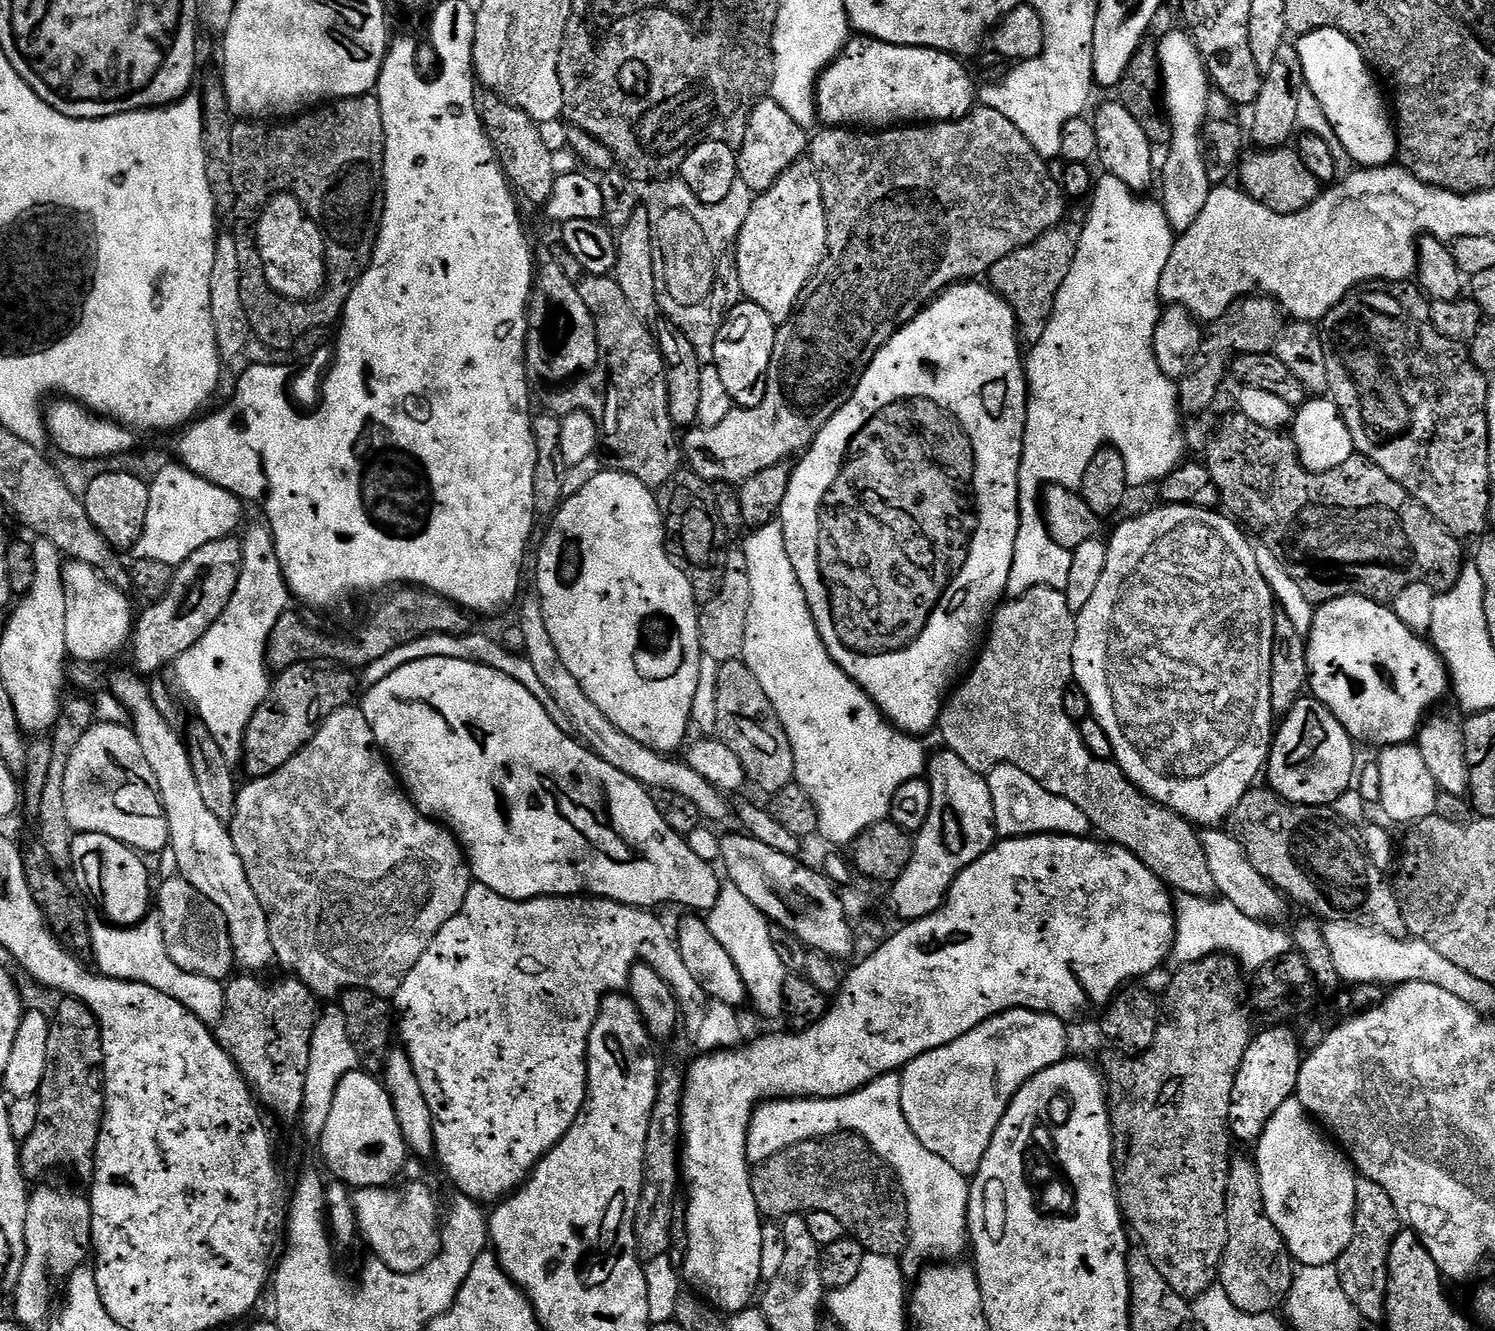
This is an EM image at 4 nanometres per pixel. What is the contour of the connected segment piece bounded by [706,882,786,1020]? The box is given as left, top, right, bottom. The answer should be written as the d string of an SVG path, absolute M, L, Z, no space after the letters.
M732 883L723 885L718 894L718 902L707 913L706 919L714 938L730 954L738 974L744 980L747 995L750 997L750 1004L757 1008L764 1016L770 1019L781 1019L784 1016L784 977L786 969L782 966L782 958L774 951L774 942L770 942L770 930L772 924L767 916L763 916Z

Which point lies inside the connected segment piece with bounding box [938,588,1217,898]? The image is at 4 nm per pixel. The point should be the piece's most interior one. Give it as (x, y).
(1010, 711)

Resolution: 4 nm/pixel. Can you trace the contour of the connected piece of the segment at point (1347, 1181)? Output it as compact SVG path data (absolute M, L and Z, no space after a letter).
M1289 1098L1274 1110L1254 1151L1266 1214L1277 1227L1295 1263L1335 1264L1354 1238L1358 1173L1352 1161L1317 1127L1313 1117L1295 1098Z

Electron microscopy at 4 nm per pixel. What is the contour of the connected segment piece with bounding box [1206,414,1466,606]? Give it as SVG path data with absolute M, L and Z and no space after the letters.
M1233 414L1233 416L1226 417L1221 422L1220 429L1213 434L1212 441L1208 444L1206 463L1220 491L1221 505L1225 509L1228 507L1227 511L1249 533L1257 532L1264 539L1261 540L1263 547L1269 548L1274 553L1274 558L1278 558L1278 562L1282 562L1282 566L1286 566L1290 578L1294 578L1294 582L1298 582L1298 586L1302 586L1302 594L1306 594L1306 598L1313 606L1350 595L1365 596L1368 600L1377 602L1391 602L1398 594L1402 594L1402 590L1406 590L1406 586L1411 584L1428 584L1437 590L1447 590L1454 586L1454 582L1458 582L1460 572L1466 563L1465 545L1457 540L1454 534L1450 534L1450 530L1446 530L1446 526L1442 526L1442 522L1438 522L1438 518L1434 518L1434 514L1430 514L1430 510L1422 507L1402 485L1389 478L1377 464L1365 460L1359 454L1354 454L1346 462L1342 462L1342 466L1334 466L1334 470L1310 472L1301 464L1300 455L1296 453L1296 444L1287 431L1258 426L1257 423L1250 422L1250 418Z

